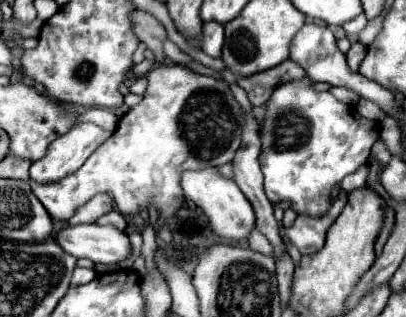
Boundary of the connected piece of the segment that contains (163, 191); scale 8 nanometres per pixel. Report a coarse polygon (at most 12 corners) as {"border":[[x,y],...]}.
{"border":[[179,64],[77,172],[31,184],[67,222],[97,192],[127,218],[183,208],[181,172],[223,166],[245,114]]}

